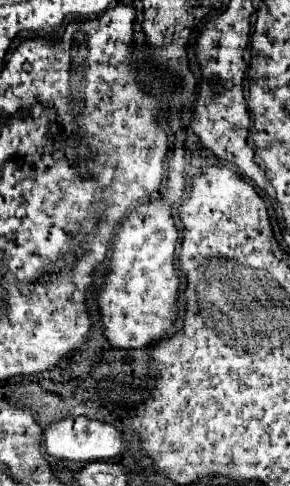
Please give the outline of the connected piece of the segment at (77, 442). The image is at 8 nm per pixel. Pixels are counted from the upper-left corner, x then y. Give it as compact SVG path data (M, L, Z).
M69 416L51 422L43 430L45 438L45 448L49 456L55 456L59 460L73 460L73 462L93 462L93 460L111 460L117 454L123 452L123 432L115 428L113 424L99 422L99 420L89 420L85 416Z

